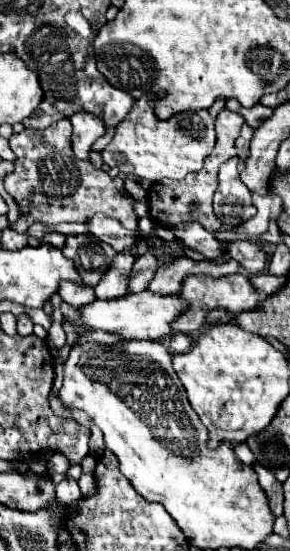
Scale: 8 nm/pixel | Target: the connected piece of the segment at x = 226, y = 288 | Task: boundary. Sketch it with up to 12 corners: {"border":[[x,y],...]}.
{"border":[[243,273],[187,277],[189,309],[173,323],[193,335],[211,309],[257,309],[257,291]]}

